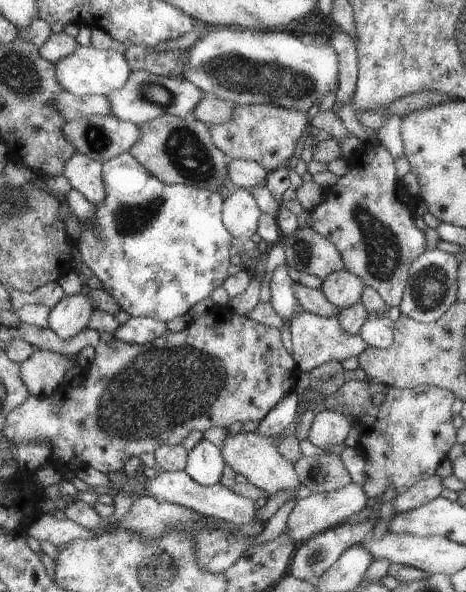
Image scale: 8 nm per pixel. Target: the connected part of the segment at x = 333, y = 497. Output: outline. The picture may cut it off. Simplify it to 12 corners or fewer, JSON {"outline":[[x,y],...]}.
{"outline":[[349,483],[295,503],[284,533],[298,544],[367,507]]}

